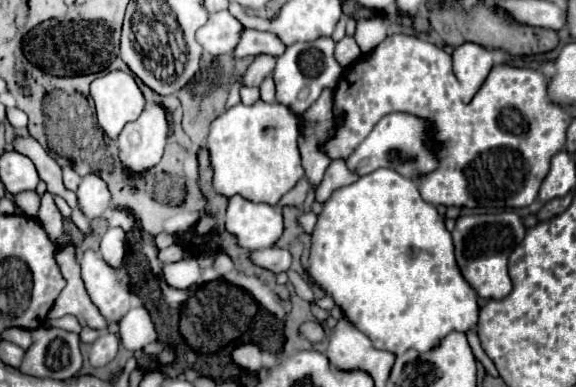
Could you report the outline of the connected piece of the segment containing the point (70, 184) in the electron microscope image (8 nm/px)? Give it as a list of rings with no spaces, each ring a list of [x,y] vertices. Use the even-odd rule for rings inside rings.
[[[64,167],[64,169],[62,169],[62,175],[64,175],[64,185],[66,185],[66,189],[76,191],[78,185],[80,185],[80,175],[78,175],[72,167]]]

